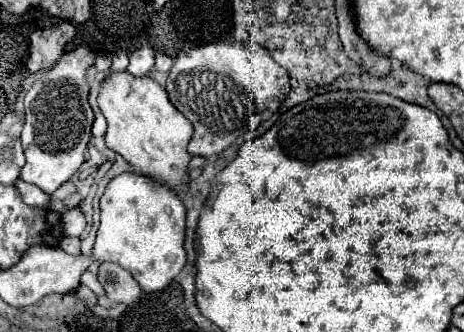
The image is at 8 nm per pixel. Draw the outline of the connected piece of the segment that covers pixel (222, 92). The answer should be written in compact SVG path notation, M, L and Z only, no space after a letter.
M219 41L181 51L175 57L167 79L167 93L169 101L195 129L187 151L211 157L229 147L243 131L259 127L281 107L289 93L289 75L257 43Z

